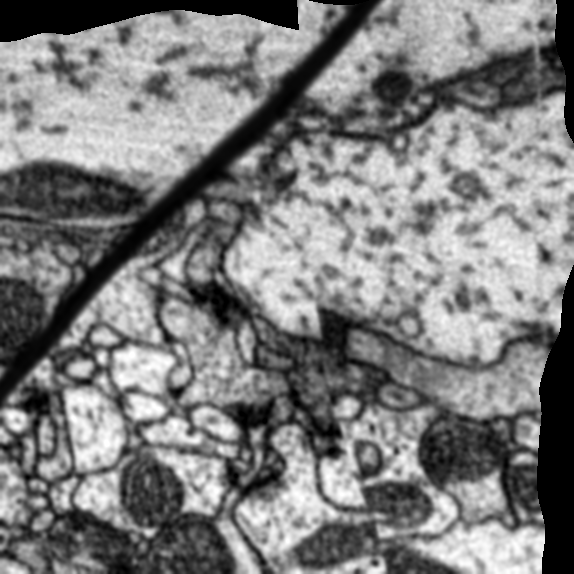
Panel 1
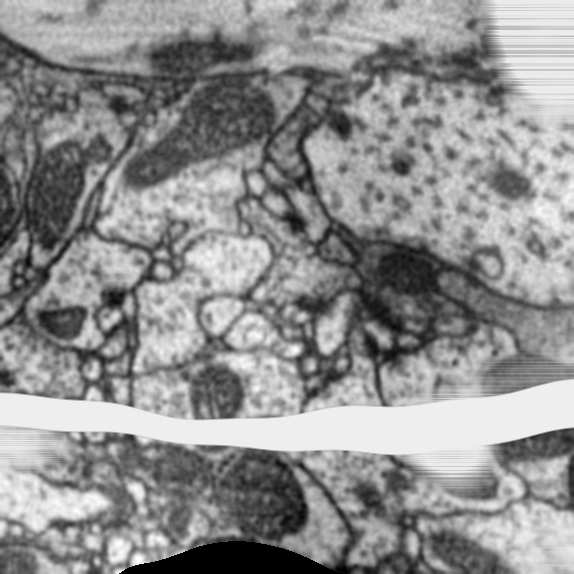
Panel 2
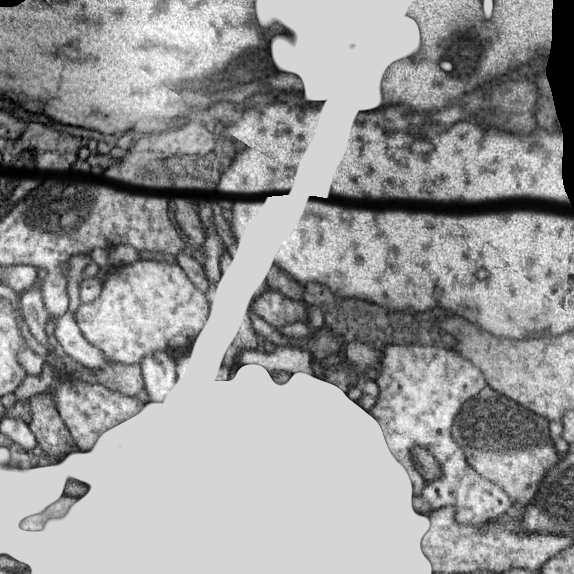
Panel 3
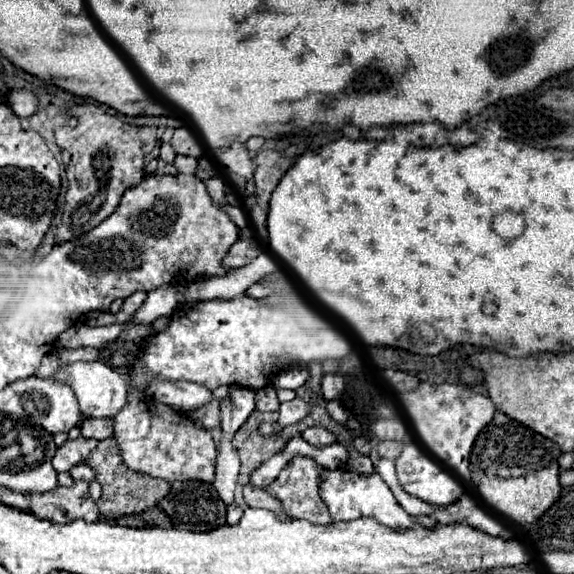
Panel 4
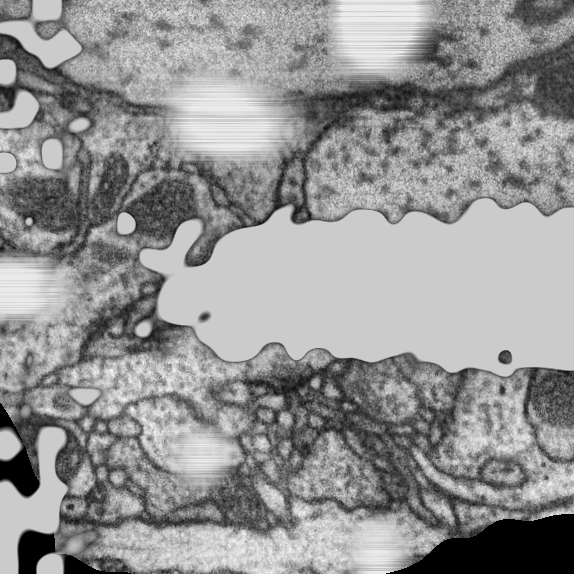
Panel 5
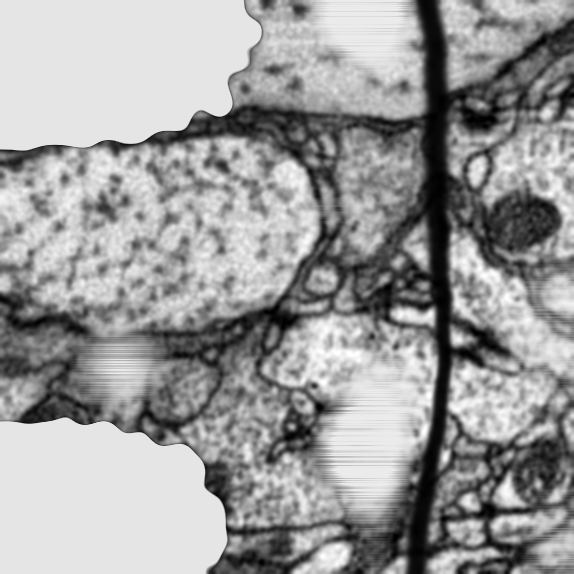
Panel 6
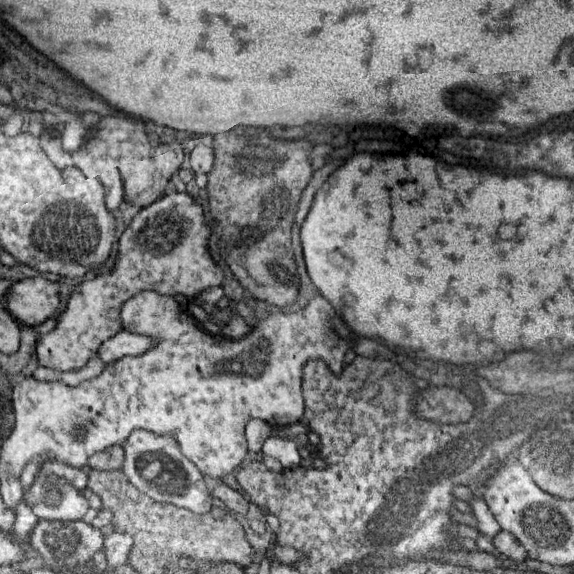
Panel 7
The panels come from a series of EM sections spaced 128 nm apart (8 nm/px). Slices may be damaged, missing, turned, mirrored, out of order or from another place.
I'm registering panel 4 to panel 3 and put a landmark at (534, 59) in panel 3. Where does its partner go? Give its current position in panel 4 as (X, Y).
(566, 70)

